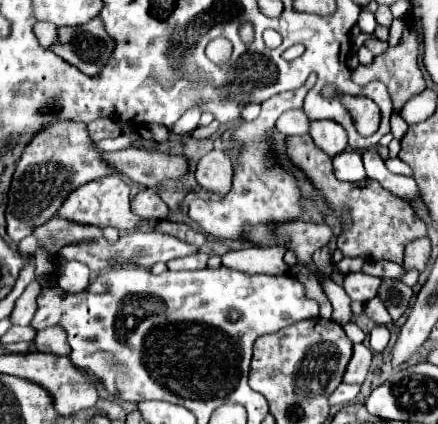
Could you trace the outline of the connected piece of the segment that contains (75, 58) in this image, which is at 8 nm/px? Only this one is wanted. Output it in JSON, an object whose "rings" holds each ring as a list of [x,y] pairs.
{"rings":[[[96,16],[84,26],[60,28],[60,44],[52,50],[80,72],[96,76],[116,48],[114,44],[116,40],[108,36],[104,24]]]}

